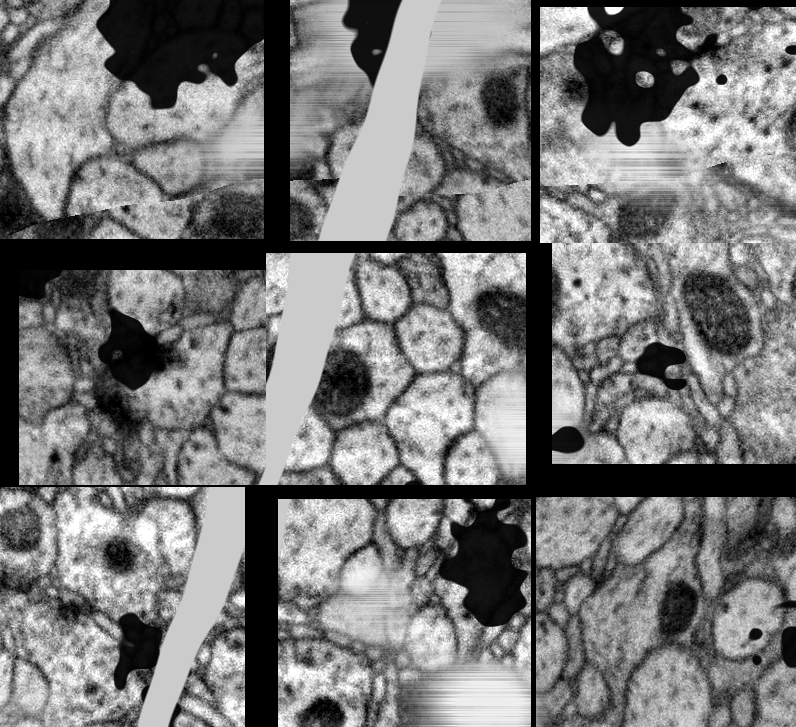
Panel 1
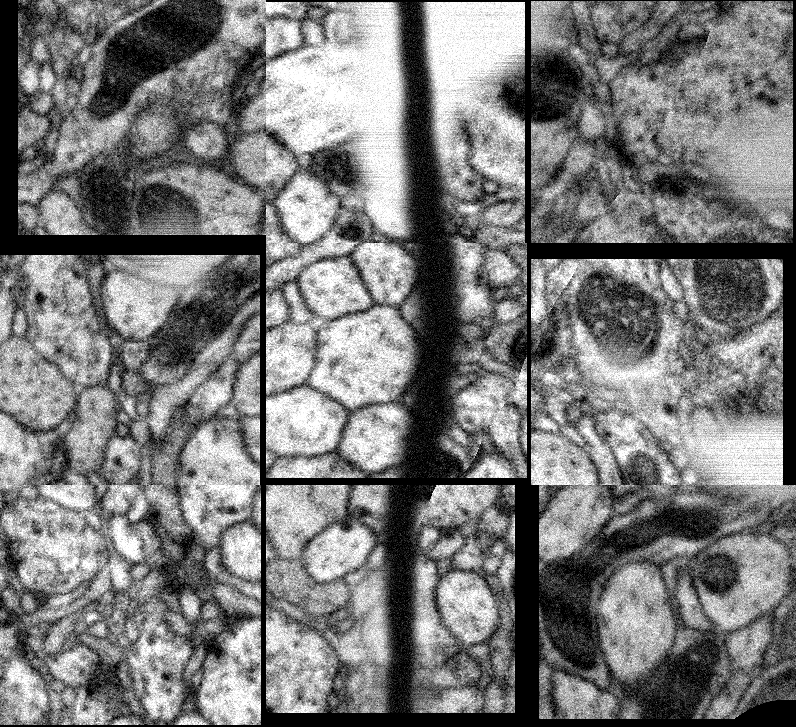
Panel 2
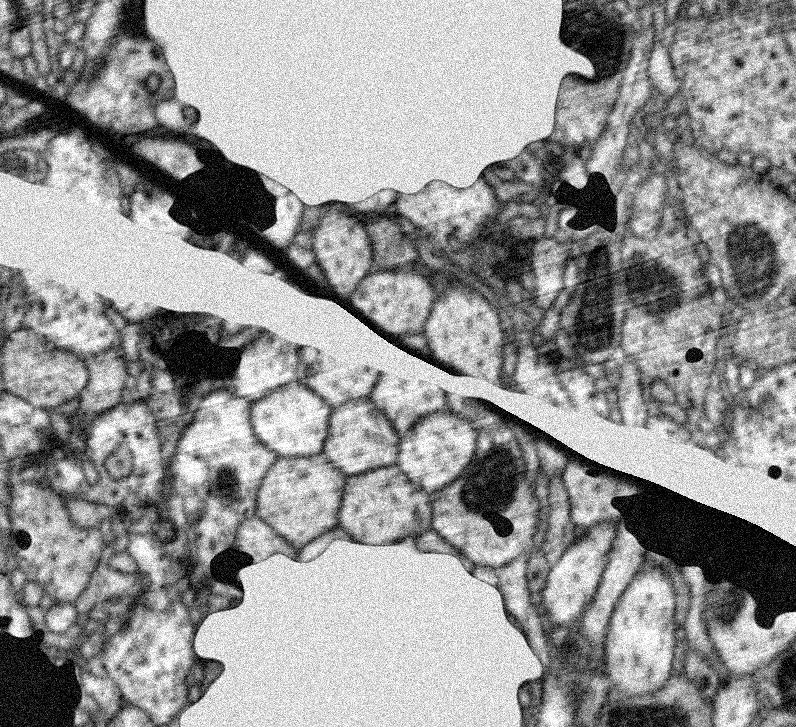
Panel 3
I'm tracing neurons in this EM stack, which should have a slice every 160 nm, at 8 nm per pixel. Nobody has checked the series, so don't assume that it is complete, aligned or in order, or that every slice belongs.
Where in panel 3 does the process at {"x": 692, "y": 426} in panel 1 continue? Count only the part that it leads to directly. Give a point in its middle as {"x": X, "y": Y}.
{"x": 603, "y": 485}

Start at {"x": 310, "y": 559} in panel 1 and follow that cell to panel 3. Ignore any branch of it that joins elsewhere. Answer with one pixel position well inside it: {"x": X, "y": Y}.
{"x": 301, "y": 498}

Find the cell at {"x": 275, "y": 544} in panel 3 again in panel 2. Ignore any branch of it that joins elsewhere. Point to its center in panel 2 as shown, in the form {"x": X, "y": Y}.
{"x": 248, "y": 554}

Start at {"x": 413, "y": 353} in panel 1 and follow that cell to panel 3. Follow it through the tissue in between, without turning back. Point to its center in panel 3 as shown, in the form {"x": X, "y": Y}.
{"x": 395, "y": 305}

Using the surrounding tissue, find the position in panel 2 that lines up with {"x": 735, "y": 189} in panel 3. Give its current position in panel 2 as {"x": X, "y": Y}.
{"x": 715, "y": 200}

